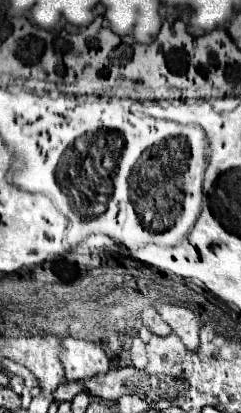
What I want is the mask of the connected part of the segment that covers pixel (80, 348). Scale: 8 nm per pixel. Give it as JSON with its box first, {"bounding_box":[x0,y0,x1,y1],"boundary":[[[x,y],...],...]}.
{"bounding_box":[59,338,109,382],"boundary":[[[63,338],[61,346],[63,352],[59,360],[65,368],[65,378],[69,382],[105,374],[109,370],[109,358],[101,346],[87,340],[75,340],[75,338]]]}

